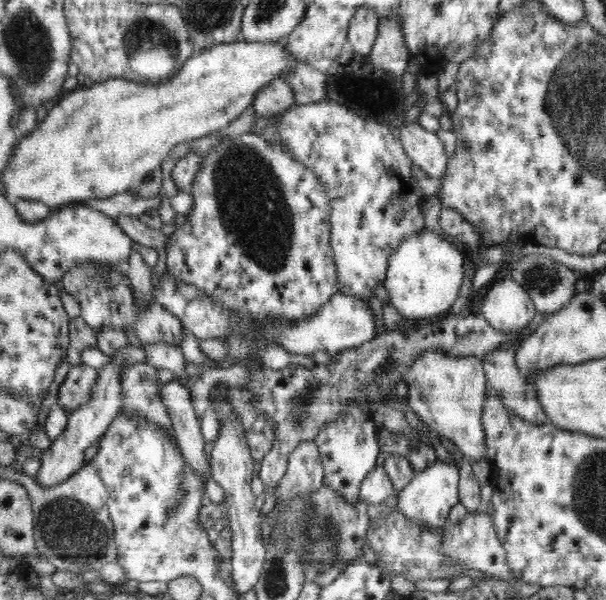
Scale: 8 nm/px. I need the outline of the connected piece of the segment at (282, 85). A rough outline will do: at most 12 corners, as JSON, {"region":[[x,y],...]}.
{"region":[[273,78],[254,96],[257,116],[282,114],[293,106],[292,87]]}

